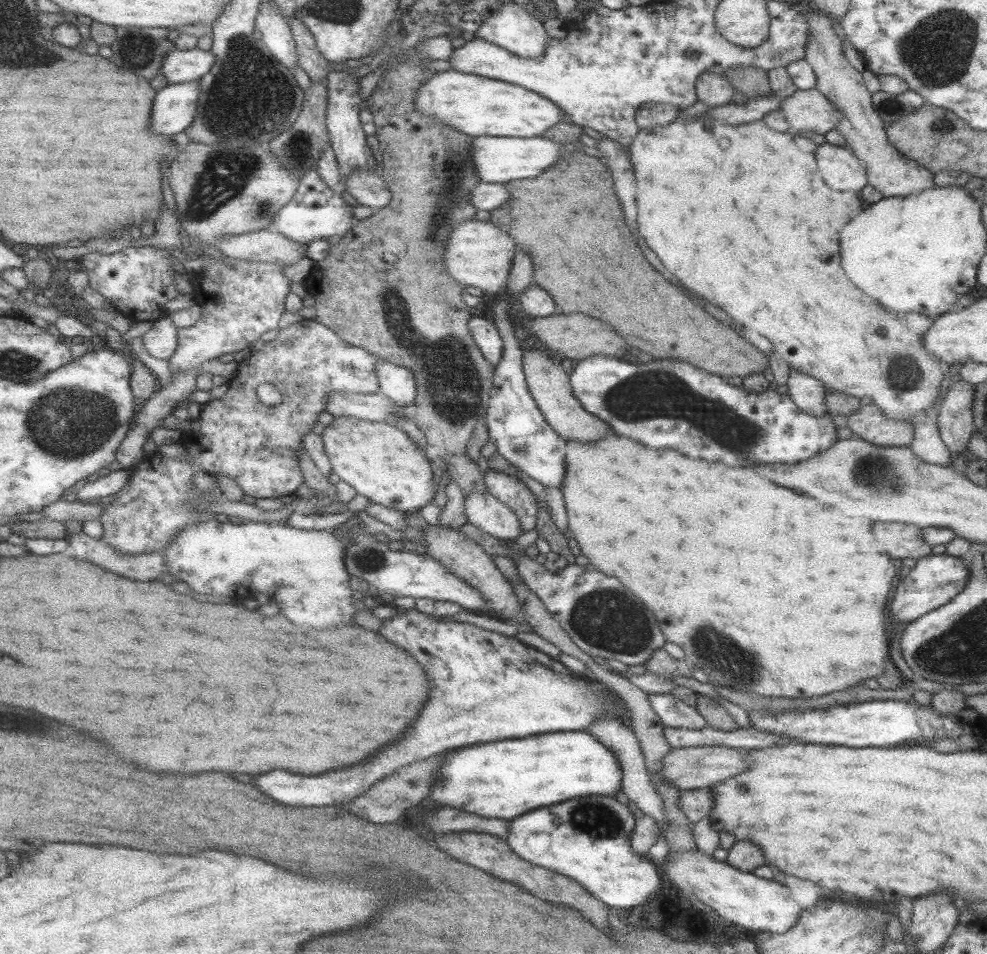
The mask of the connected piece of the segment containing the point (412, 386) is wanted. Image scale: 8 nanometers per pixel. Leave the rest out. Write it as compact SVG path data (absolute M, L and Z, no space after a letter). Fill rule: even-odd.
M379 359L376 371L380 377L380 393L399 406L414 407L418 395L415 375L409 368Z

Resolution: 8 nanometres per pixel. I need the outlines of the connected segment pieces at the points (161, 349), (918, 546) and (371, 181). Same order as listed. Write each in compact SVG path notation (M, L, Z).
M171 314L158 320L156 326L142 334L144 348L150 356L170 360L178 349L178 326L173 322Z
M871 522L873 536L885 546L885 552L893 558L918 558L931 554L931 546L921 539L921 529L914 525L895 522Z
M357 170L351 174L346 188L358 202L371 207L374 211L384 209L393 200L392 190L382 176L377 176L373 170Z

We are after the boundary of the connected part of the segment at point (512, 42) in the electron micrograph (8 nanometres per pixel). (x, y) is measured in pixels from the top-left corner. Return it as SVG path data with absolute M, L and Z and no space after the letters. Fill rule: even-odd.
M513 1L502 3L502 6L496 9L496 12L486 18L479 27L477 36L493 42L497 46L504 47L505 50L517 54L517 57L530 60L543 59L549 40L551 40L546 30L545 21L533 17L521 4Z

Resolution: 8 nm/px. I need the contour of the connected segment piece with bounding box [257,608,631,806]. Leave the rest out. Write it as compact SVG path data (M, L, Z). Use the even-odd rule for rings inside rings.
M418 608L407 609L407 612L394 616L391 620L385 620L383 628L379 630L381 634L385 634L385 638L389 638L393 644L401 646L403 650L409 650L419 662L421 666L425 666L425 672L429 674L429 684L431 684L431 696L421 712L421 716L417 718L417 722L413 724L413 730L409 730L409 734L405 734L405 738L393 742L393 746L385 746L385 750L381 750L381 754L377 754L377 758L369 760L369 762L363 762L361 766L351 766L351 768L345 768L345 770L335 770L335 772L329 772L329 774L319 774L319 776L303 776L303 774L291 774L287 770L273 770L269 774L263 774L257 778L257 786L261 786L261 790L265 790L271 798L279 800L279 802L285 802L285 804L291 804L291 806L333 806L333 804L349 804L353 802L357 797L365 794L369 789L372 789L373 785L376 785L382 778L395 774L399 768L403 766L409 766L409 764L415 764L415 762L421 762L421 760L427 760L431 758L433 754L441 754L441 752L447 752L449 748L459 748L459 746L469 746L469 744L477 744L477 742L493 742L493 740L507 740L507 738L525 738L525 736L535 736L535 734L545 734L554 732L569 732L569 731L581 731L587 732L589 725L592 722L598 720L598 718L616 718L621 721L625 726L629 727L631 724L630 715L626 712L626 706L622 704L622 700L618 699L607 688L598 686L593 680L586 678L585 676L577 676L577 674L565 674L551 667L541 664L535 657L531 655L529 646L519 641L515 636L506 636L497 632L484 630L474 626L473 624L465 622L456 622L455 620L449 620L447 618L438 618L430 614L421 612Z

